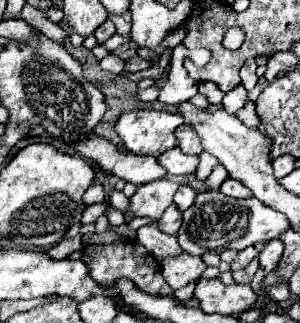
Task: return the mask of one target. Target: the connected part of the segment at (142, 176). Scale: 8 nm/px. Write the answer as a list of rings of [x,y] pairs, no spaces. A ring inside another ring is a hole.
[[[90,136],[88,144],[76,146],[76,152],[94,160],[100,168],[114,172],[118,178],[124,178],[126,182],[132,182],[136,186],[154,182],[166,174],[166,170],[158,164],[156,158],[122,152],[100,136]]]

